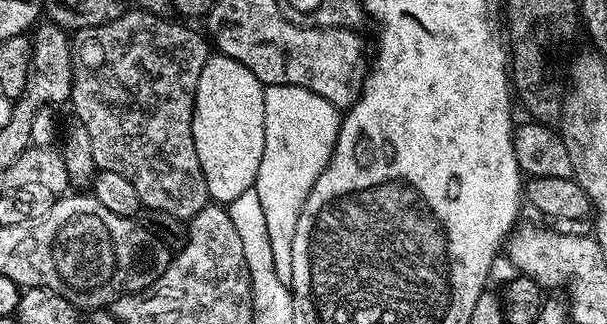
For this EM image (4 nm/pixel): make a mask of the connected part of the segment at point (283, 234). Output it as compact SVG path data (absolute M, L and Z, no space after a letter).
M298 86L265 87L265 147L263 160L259 160L259 172L255 188L259 192L259 200L263 203L263 212L267 216L267 237L271 240L271 252L275 255L275 272L279 272L279 280L292 283L293 268L291 266L291 244L295 240L295 224L299 220L299 212L323 168L333 155L337 143L337 133L341 130L342 111L332 106L323 96L315 96L307 88Z

